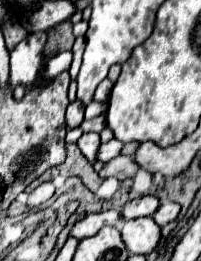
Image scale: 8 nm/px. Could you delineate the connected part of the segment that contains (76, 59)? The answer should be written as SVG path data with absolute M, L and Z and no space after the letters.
M78 37L76 38L76 41L74 42L74 45L72 47L73 60L69 69L69 74L72 80L76 79L80 70L85 44L85 38Z

